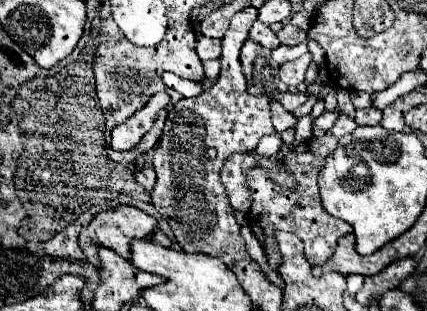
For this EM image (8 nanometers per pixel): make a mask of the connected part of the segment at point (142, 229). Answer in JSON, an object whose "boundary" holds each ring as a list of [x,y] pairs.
{"boundary":[[[118,206],[114,210],[108,210],[108,212],[100,212],[88,228],[84,228],[80,232],[80,248],[84,250],[86,258],[90,264],[94,264],[96,268],[100,266],[100,258],[98,258],[98,248],[104,246],[104,248],[110,248],[114,252],[118,252],[120,256],[124,256],[126,260],[130,260],[130,246],[132,246],[132,240],[140,238],[150,238],[152,232],[156,232],[158,228],[158,222],[148,216],[146,212],[138,210],[138,208],[132,208],[132,206]]]}

